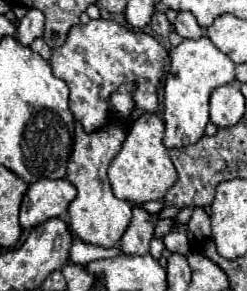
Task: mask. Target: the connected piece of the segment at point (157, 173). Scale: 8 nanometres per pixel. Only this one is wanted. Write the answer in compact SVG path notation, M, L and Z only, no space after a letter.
M146 113L134 121L120 153L114 157L114 161L110 163L110 169L108 169L108 179L110 179L112 191L118 199L124 199L124 201L130 201L136 205L142 205L146 201L164 199L166 191L178 179L178 173L176 173L176 167L168 155L168 149L164 147L162 139L164 139L164 123L158 115Z

